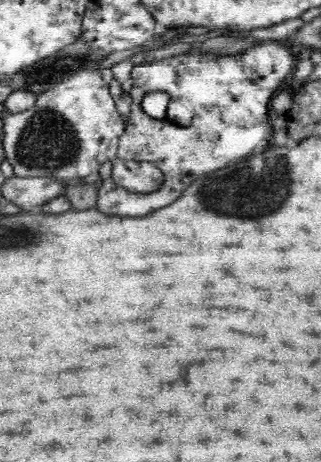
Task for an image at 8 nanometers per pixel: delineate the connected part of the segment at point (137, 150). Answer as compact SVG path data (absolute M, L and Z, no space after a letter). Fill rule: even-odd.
M270 40L254 44L250 50L236 56L180 54L134 66L134 86L130 90L132 106L126 122L126 136L120 140L118 158L152 162L166 174L166 180L154 194L132 194L114 182L114 162L106 162L102 164L102 170L98 170L102 186L98 188L96 208L118 216L146 216L178 200L178 196L182 196L198 176L224 168L234 160L242 160L242 156L264 152L272 146L270 138L274 134L272 122L268 120L268 102L296 66L298 58L290 52L290 44ZM148 92L166 92L170 96L178 94L180 98L188 96L194 108L192 124L180 126L178 122L158 120L146 114L142 102Z

